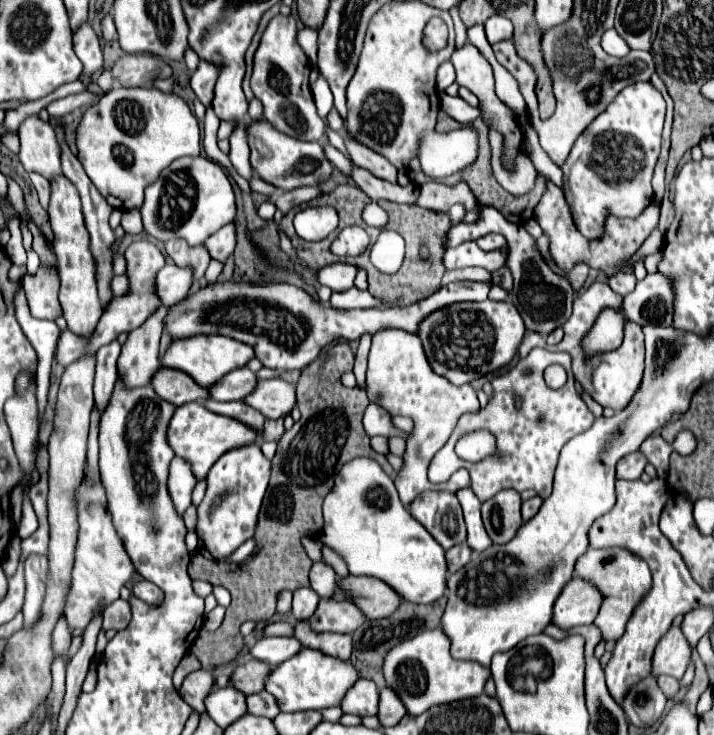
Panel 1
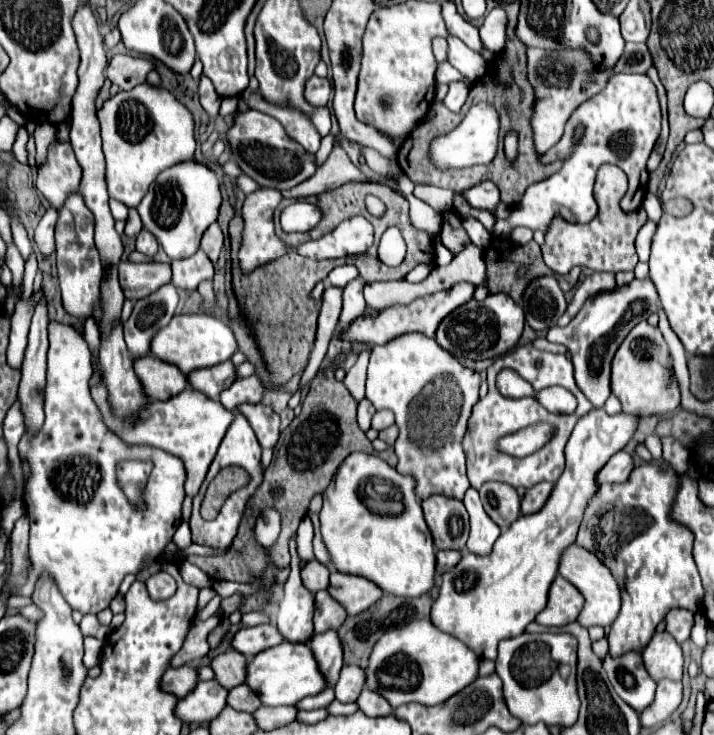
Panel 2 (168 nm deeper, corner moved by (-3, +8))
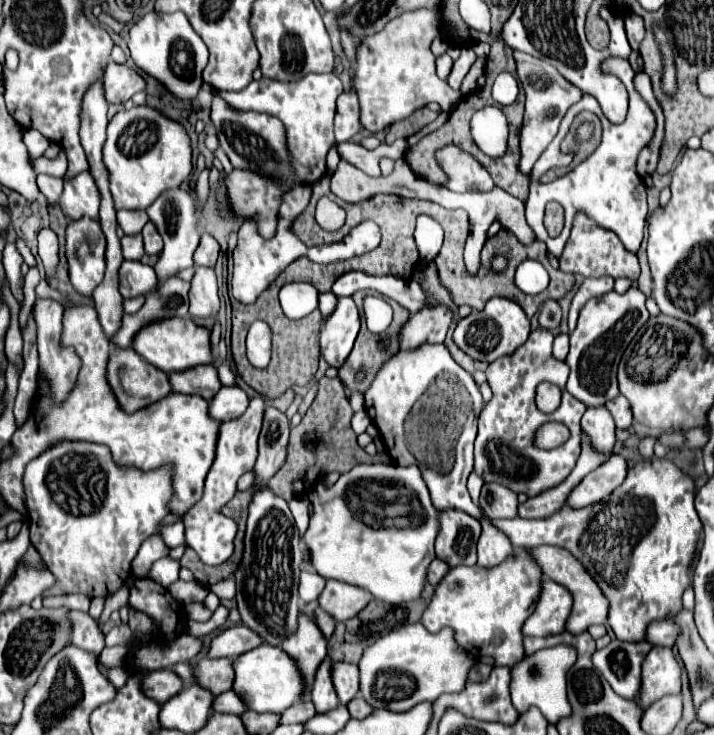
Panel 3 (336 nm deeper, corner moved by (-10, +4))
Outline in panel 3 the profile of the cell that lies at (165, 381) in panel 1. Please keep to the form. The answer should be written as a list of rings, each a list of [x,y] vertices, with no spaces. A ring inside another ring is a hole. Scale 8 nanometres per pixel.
[[[132,348],[122,350],[122,362],[124,370],[120,384],[126,392],[126,398],[118,400],[126,412],[140,410],[142,406],[150,406],[152,402],[172,394],[168,374],[146,364],[146,360],[142,360],[142,356],[138,356]]]

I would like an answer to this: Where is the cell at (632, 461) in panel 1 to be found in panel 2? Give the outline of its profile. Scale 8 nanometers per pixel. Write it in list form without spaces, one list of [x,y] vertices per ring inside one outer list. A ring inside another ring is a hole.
[[[621,450],[615,456],[611,456],[611,460],[597,472],[597,484],[601,486],[601,484],[623,482],[623,480],[627,480],[627,476],[631,474],[633,468],[635,468],[633,456]]]

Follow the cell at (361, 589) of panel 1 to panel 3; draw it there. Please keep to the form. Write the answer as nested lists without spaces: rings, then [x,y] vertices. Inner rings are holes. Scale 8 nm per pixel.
[[[328,580],[324,592],[318,598],[320,606],[338,622],[350,620],[352,616],[362,612],[362,608],[366,608],[370,600],[370,592],[338,580]]]

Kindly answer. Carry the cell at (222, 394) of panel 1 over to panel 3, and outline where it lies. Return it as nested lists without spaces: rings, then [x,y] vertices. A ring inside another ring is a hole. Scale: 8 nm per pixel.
[[[198,366],[198,368],[188,368],[184,372],[174,372],[170,374],[170,384],[174,392],[198,394],[208,402],[212,400],[214,392],[222,388],[218,370],[214,366]]]

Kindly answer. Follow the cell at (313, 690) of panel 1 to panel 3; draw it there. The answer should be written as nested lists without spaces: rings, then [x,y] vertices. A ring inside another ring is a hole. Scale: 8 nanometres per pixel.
[[[262,644],[252,652],[246,652],[234,660],[234,692],[248,704],[254,712],[274,712],[282,714],[286,708],[302,700],[304,676],[298,668],[298,662],[288,656],[280,646],[274,648],[272,644]]]

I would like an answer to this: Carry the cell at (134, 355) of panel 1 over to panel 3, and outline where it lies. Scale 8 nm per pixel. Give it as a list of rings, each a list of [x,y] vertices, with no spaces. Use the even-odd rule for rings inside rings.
[[[170,278],[162,282],[158,290],[146,296],[144,306],[136,314],[124,314],[122,328],[112,342],[118,348],[132,348],[138,328],[152,324],[154,320],[188,316],[188,288],[190,284],[180,278]]]

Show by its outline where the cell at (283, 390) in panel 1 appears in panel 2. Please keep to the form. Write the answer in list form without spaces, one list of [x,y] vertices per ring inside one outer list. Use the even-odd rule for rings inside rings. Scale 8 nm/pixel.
[[[255,376],[249,378],[237,378],[229,388],[225,388],[221,392],[221,404],[227,410],[235,410],[239,404],[245,402],[261,402],[261,396],[265,394],[265,388],[261,386],[261,382]]]

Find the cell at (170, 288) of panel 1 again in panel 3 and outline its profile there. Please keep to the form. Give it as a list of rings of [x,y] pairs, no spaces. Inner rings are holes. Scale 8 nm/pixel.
[[[122,262],[120,268],[120,292],[124,298],[146,296],[158,288],[158,276],[154,268],[142,262]]]

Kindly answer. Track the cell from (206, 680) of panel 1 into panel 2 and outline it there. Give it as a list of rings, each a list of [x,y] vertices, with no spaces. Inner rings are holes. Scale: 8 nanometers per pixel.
[[[181,666],[181,668],[167,668],[161,678],[161,688],[177,698],[183,698],[185,692],[191,692],[197,684],[197,668],[195,666]]]

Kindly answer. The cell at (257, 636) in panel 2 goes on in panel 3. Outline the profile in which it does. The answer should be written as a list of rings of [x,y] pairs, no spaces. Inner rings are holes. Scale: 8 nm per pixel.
[[[244,624],[240,626],[232,626],[224,632],[220,632],[210,646],[208,658],[236,658],[242,656],[242,652],[250,652],[254,648],[258,648],[258,644],[264,644],[262,636],[258,636],[256,632],[250,632],[250,628],[246,628]]]

